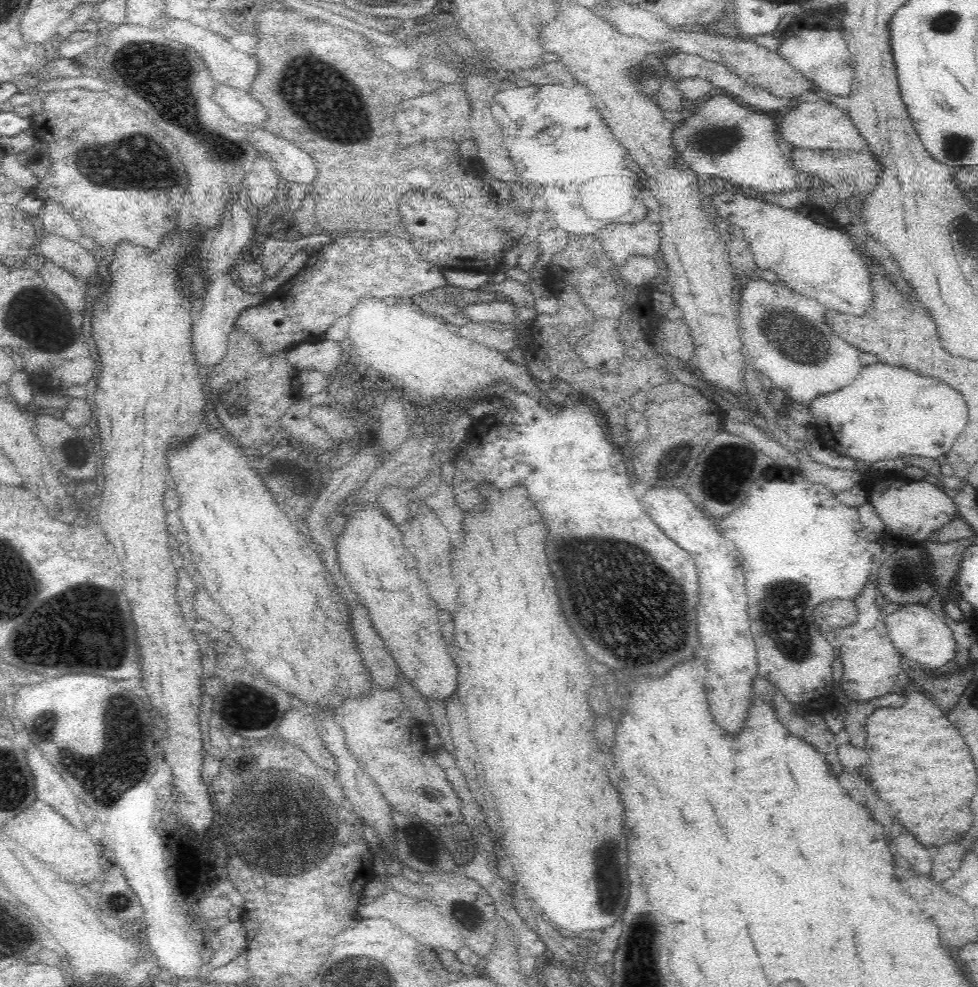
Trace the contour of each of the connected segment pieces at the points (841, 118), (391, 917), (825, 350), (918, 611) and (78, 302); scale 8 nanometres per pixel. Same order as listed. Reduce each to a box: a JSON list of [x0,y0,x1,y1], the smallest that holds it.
[[777,100,867,151],[356,886,463,953],[737,279,862,407],[884,605,956,670],[37,260,87,314]]

